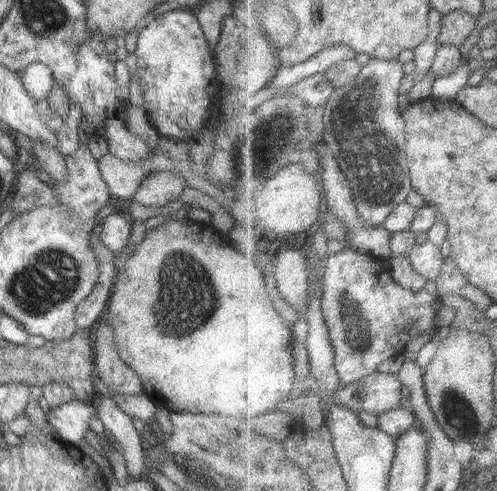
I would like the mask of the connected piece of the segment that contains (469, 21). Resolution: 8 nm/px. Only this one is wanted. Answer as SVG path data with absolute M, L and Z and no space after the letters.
M464 10L446 15L442 24L442 34L438 38L438 44L440 46L446 44L458 45L458 47L464 46L464 42L478 28L479 22L479 16L475 16Z

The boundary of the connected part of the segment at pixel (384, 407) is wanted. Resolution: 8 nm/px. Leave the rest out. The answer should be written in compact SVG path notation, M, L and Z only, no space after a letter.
M376 371L361 381L341 387L335 400L358 414L382 416L402 407L405 387L398 374Z

